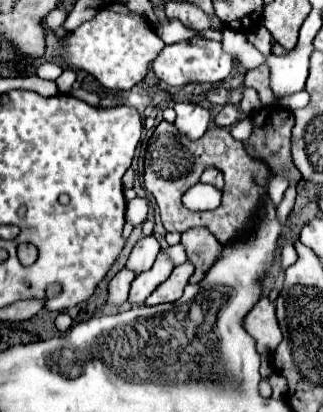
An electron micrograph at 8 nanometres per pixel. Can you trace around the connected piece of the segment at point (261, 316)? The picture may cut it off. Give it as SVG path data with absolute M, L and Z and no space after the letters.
M261 297L245 315L243 327L255 339L259 355L271 355L283 341L283 333L275 317L275 305L267 297Z

